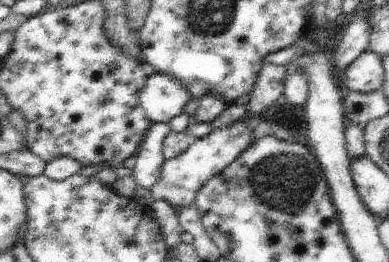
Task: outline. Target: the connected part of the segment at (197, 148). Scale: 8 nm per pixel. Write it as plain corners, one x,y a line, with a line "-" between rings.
234,122
228,128
222,130
214,130
210,132
206,138
196,140
192,146
188,146
188,150
184,150
180,156
166,160
162,170
160,170
160,178
158,182
150,188
152,198
154,200
166,200
168,206
174,208
174,214
180,216
182,210
190,208
196,194
200,192
200,188
214,178
216,174
220,174
226,166
230,166
248,146
252,146
252,130
254,124
252,122

